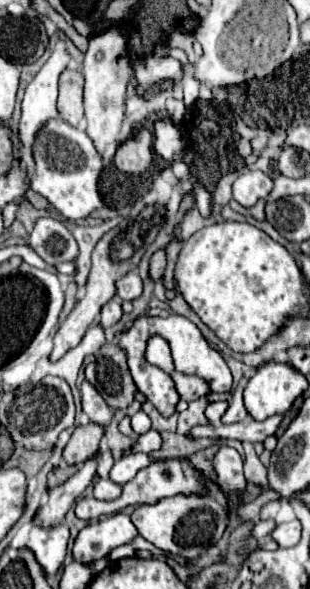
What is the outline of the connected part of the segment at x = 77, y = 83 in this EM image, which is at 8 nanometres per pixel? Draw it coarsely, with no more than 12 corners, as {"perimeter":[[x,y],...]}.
{"perimeter":[[80,71],[60,75],[58,113],[78,127],[84,119]]}

